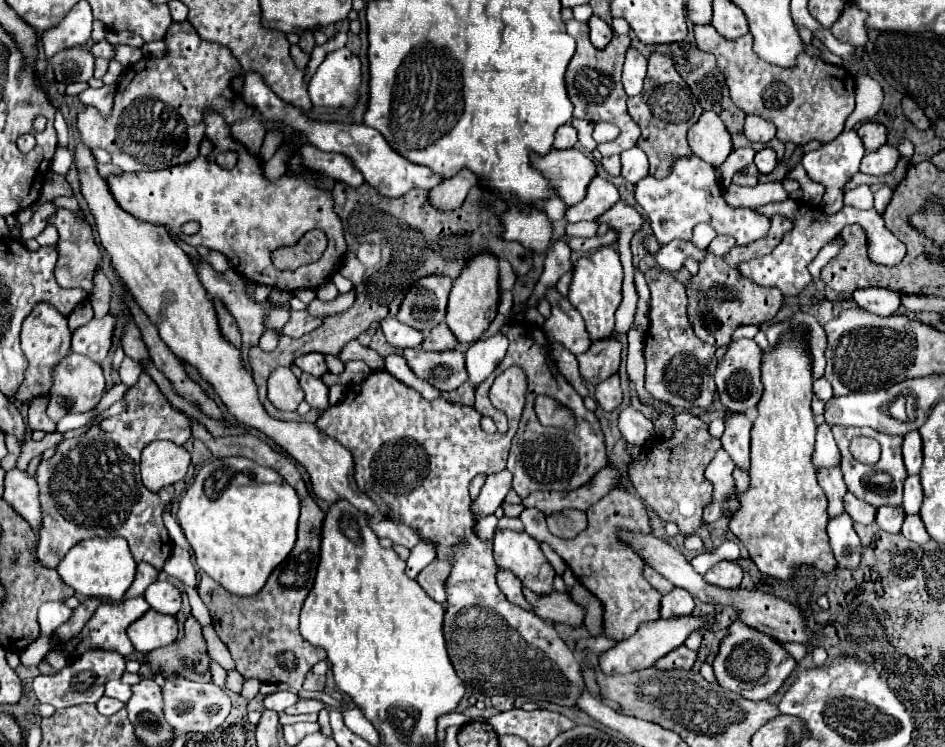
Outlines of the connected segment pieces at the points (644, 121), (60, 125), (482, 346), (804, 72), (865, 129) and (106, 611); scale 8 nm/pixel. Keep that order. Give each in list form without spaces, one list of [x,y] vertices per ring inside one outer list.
[[[658,51],[650,53],[648,57],[648,73],[644,79],[644,89],[638,97],[628,99],[628,113],[642,129],[642,135],[638,139],[638,147],[648,155],[650,161],[650,175],[654,177],[666,177],[672,161],[676,157],[692,155],[688,143],[686,143],[686,131],[698,121],[702,107],[688,89],[686,81],[678,75],[674,69],[674,61],[668,55],[662,55]]]
[[[61,105],[58,106],[55,113],[54,127],[58,131],[58,141],[62,145],[68,145],[68,127],[61,112]]]
[[[498,331],[488,339],[480,339],[468,347],[466,371],[474,387],[482,383],[496,369],[496,365],[504,359],[506,349],[508,349],[508,337],[502,331]]]
[[[694,25],[694,39],[700,51],[712,53],[718,61],[730,97],[746,115],[760,115],[776,125],[776,137],[782,143],[806,145],[812,139],[830,143],[836,139],[848,115],[854,111],[854,75],[844,67],[830,65],[818,57],[800,53],[794,67],[778,67],[762,61],[752,51],[752,37],[744,35],[736,41],[722,39],[712,25]]]
[[[866,121],[860,125],[858,135],[866,147],[866,151],[876,151],[886,143],[886,127],[876,121]]]
[[[134,597],[134,599],[126,599],[122,603],[102,603],[96,613],[92,615],[92,619],[84,625],[84,629],[80,631],[78,637],[70,639],[66,649],[68,649],[68,655],[74,659],[78,657],[80,653],[84,653],[84,649],[94,649],[94,647],[100,647],[100,649],[114,649],[118,651],[120,655],[128,657],[134,653],[134,645],[130,641],[130,637],[126,635],[126,629],[128,625],[132,625],[136,619],[142,617],[144,611],[148,611],[150,605],[146,603],[144,597]]]

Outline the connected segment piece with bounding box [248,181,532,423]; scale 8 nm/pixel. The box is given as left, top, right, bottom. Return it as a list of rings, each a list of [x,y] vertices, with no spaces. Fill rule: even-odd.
[[[338,181],[332,189],[334,195],[334,213],[340,217],[344,225],[344,239],[346,239],[346,253],[340,267],[340,275],[350,279],[356,291],[354,305],[340,313],[340,317],[326,317],[324,325],[320,329],[300,337],[292,339],[282,335],[276,351],[266,353],[260,347],[252,347],[248,353],[248,363],[254,373],[254,383],[258,387],[260,403],[264,405],[267,413],[282,421],[305,421],[315,423],[320,417],[320,412],[311,409],[305,416],[300,416],[297,411],[284,412],[276,409],[266,399],[266,379],[272,373],[272,369],[282,365],[292,365],[296,357],[306,353],[330,353],[334,357],[340,357],[340,351],[344,345],[352,339],[356,339],[360,333],[364,333],[372,321],[380,321],[384,317],[396,317],[400,311],[400,305],[410,291],[410,287],[428,275],[448,275],[450,279],[456,279],[462,269],[474,259],[478,253],[492,253],[496,259],[506,259],[512,265],[512,271],[518,277],[524,277],[530,271],[532,265],[532,253],[528,249],[520,247],[520,243],[510,243],[500,237],[500,225],[496,215],[504,211],[504,203],[490,191],[484,191],[480,187],[472,187],[466,201],[456,211],[438,211],[434,209],[428,199],[428,191],[412,189],[404,197],[398,199],[386,199],[380,197],[368,183],[360,185],[358,189]],[[486,197],[492,201],[492,209],[480,209],[478,201]],[[370,243],[380,247],[380,263],[374,267],[366,267],[358,259],[358,247]]]

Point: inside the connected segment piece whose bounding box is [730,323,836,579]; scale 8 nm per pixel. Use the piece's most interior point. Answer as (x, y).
(782, 521)

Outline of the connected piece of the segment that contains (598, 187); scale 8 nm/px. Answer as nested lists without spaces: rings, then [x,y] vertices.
[[[596,177],[588,187],[590,189],[588,189],[584,201],[580,201],[578,205],[568,209],[566,223],[598,221],[620,199],[618,189],[602,177]]]

